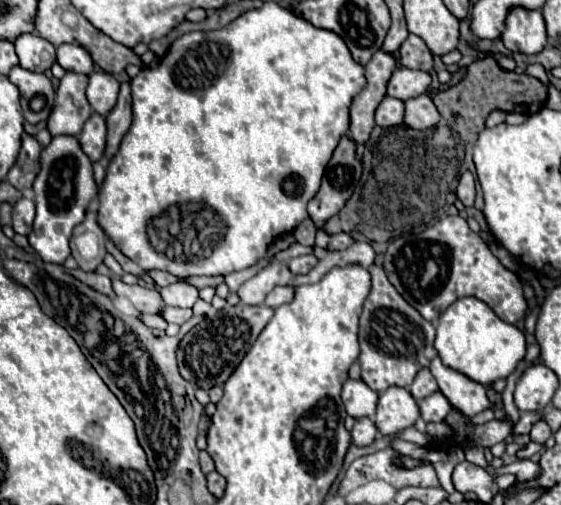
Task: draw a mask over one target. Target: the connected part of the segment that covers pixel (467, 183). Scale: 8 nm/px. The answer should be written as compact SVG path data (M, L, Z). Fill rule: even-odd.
M465 171L459 179L459 187L457 187L457 197L463 201L465 207L473 207L475 203L475 177L471 171Z

